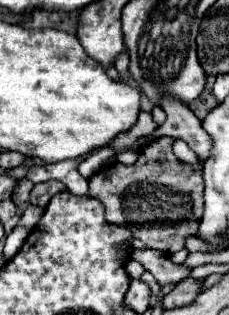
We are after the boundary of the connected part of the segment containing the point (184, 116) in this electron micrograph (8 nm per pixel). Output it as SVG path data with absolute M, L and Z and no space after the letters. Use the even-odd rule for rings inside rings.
M164 98L160 100L160 106L168 118L148 138L156 138L156 136L182 138L196 152L196 156L202 162L206 162L212 150L212 138L206 134L202 122L194 116L194 112L188 110L188 106L176 98Z

